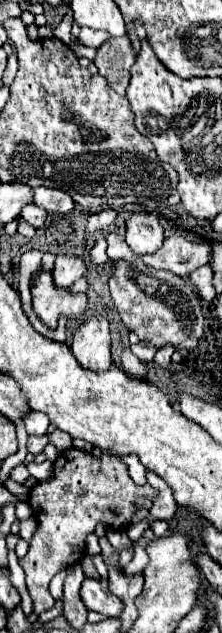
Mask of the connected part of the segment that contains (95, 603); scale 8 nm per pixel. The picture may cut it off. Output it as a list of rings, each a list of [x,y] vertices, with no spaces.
[[[93,579],[83,581],[81,599],[89,611],[97,611],[105,617],[119,617],[119,613],[123,611],[123,601],[117,595],[103,591],[99,581]]]

